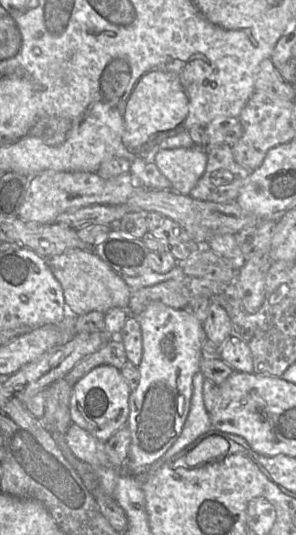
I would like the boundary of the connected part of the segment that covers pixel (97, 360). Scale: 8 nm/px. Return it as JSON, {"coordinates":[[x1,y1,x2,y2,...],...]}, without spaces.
{"coordinates":[[116,336,98,351,82,359,63,378,69,384,74,385,95,367,110,365,120,370,127,361,124,345,120,338]]}

